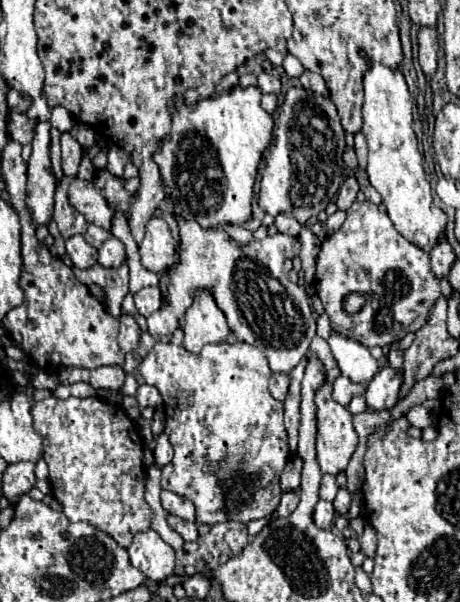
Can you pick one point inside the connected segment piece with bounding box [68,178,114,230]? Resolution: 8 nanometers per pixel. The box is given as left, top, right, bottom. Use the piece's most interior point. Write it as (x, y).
(85, 198)

